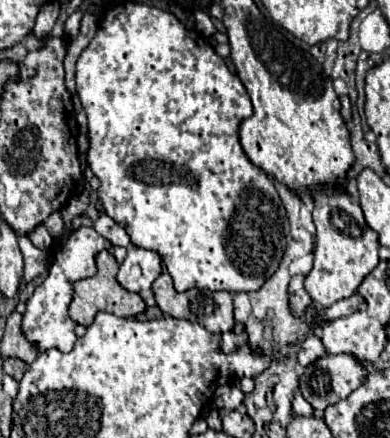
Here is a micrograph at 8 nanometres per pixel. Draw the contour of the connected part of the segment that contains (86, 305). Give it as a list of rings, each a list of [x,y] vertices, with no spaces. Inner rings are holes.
[[[102,250],[98,254],[98,258],[96,258],[96,264],[98,264],[96,276],[86,278],[86,280],[74,284],[76,292],[74,292],[74,300],[70,304],[70,318],[76,324],[90,326],[94,322],[94,316],[98,312],[110,312],[110,314],[116,314],[116,316],[122,316],[122,318],[134,318],[134,316],[142,314],[146,310],[146,304],[140,298],[140,294],[134,294],[134,292],[130,294],[130,292],[126,292],[126,288],[122,288],[116,282],[116,274],[118,274],[118,262],[116,262],[116,258],[108,250]]]

